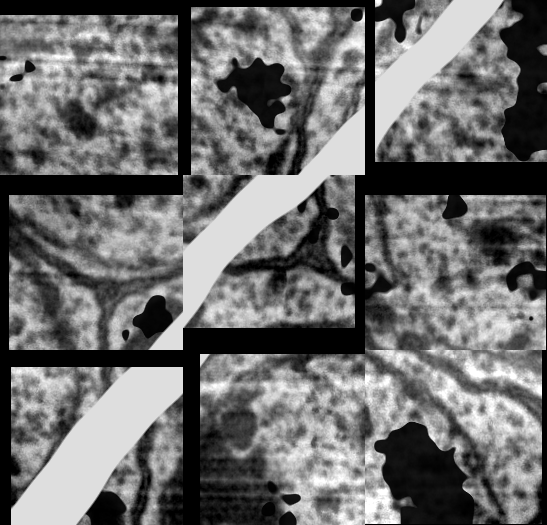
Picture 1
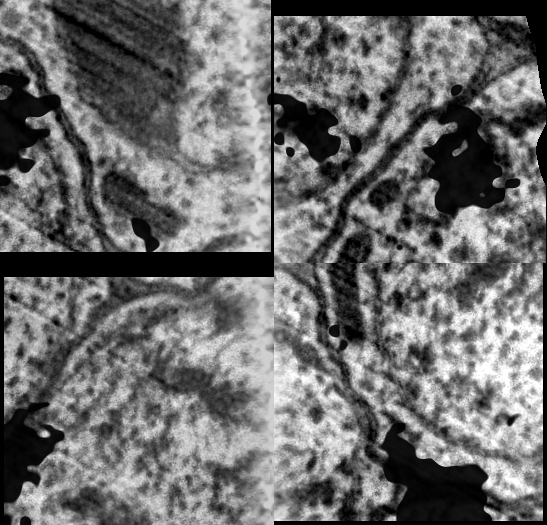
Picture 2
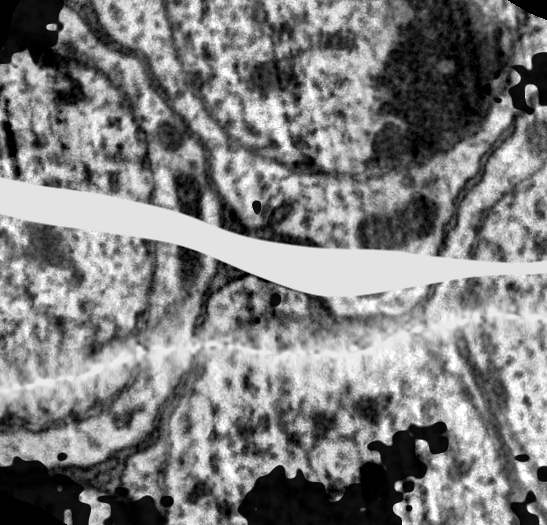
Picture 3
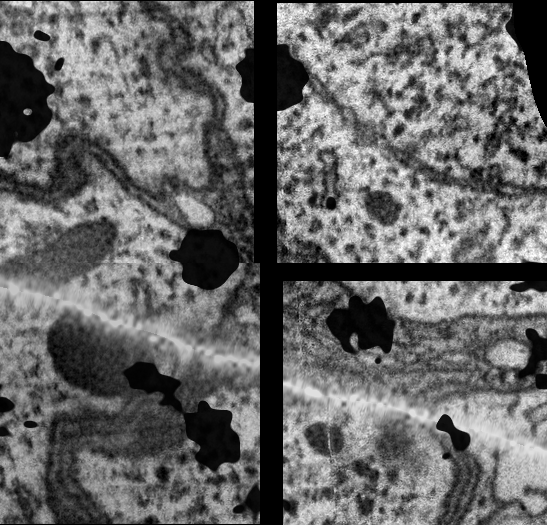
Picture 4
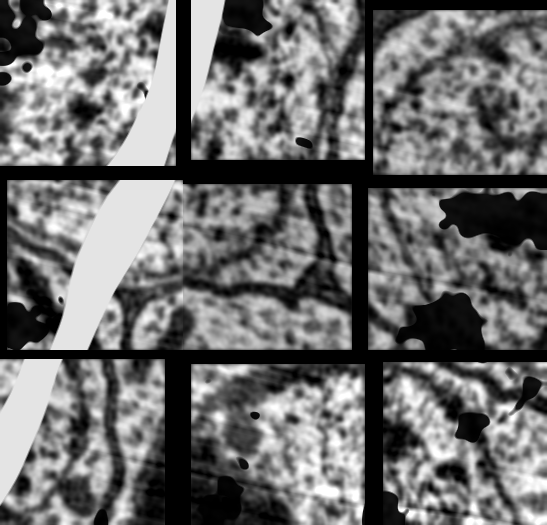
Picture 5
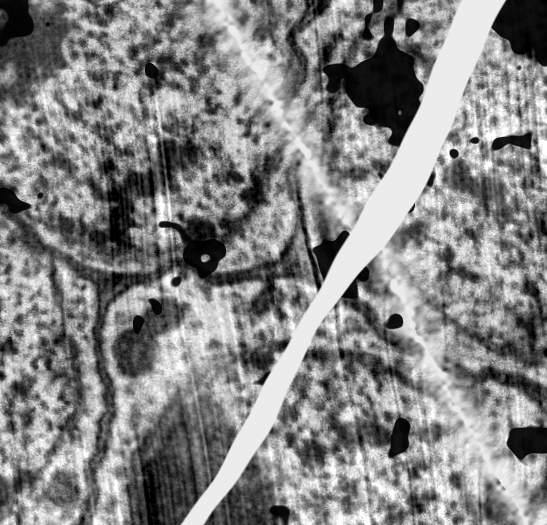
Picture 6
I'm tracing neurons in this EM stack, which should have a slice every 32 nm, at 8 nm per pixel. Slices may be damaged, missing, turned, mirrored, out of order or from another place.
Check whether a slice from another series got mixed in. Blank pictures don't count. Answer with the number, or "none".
4

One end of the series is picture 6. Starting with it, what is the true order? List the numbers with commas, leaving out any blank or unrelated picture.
6, 2, 3, 1, 5

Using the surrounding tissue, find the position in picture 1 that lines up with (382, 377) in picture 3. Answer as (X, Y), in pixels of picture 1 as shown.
(133, 220)

